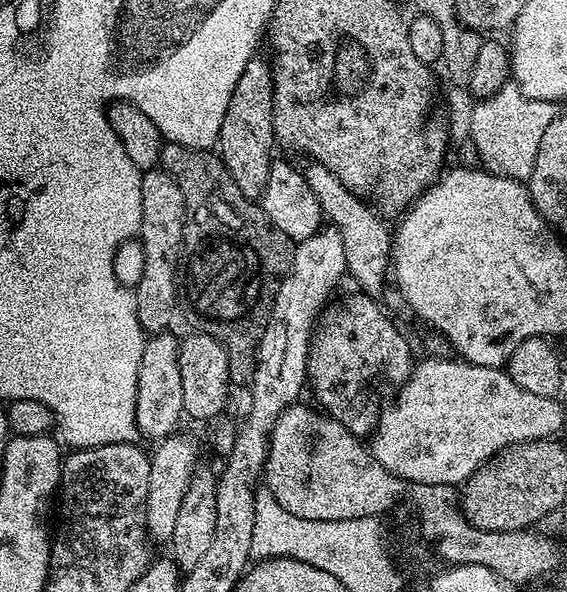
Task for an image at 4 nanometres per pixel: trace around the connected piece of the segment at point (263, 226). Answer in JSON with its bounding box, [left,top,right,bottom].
[159,142,294,384]

